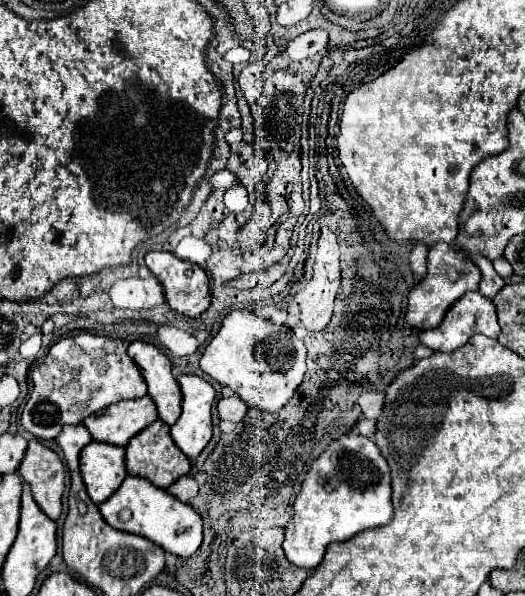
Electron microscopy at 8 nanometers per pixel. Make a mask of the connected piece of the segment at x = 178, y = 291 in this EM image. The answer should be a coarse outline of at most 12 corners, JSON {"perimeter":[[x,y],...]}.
{"perimeter":[[166,251],[146,253],[166,301],[186,317],[210,305],[202,267]]}

